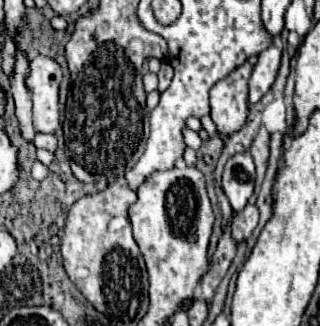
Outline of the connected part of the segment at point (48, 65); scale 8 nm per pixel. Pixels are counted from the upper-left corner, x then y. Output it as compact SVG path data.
M40 54L30 60L30 72L24 82L32 94L34 130L54 134L56 128L60 128L58 114L58 86L62 82L60 64Z

